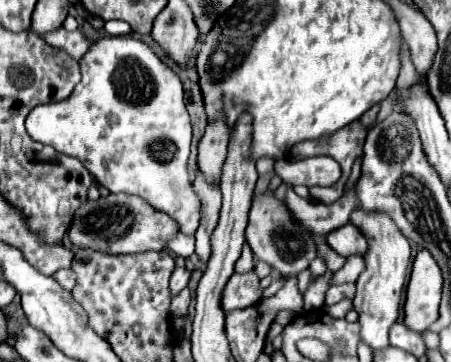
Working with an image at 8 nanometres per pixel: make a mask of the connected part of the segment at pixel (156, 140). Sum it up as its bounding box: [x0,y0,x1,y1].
[26,36,200,234]

